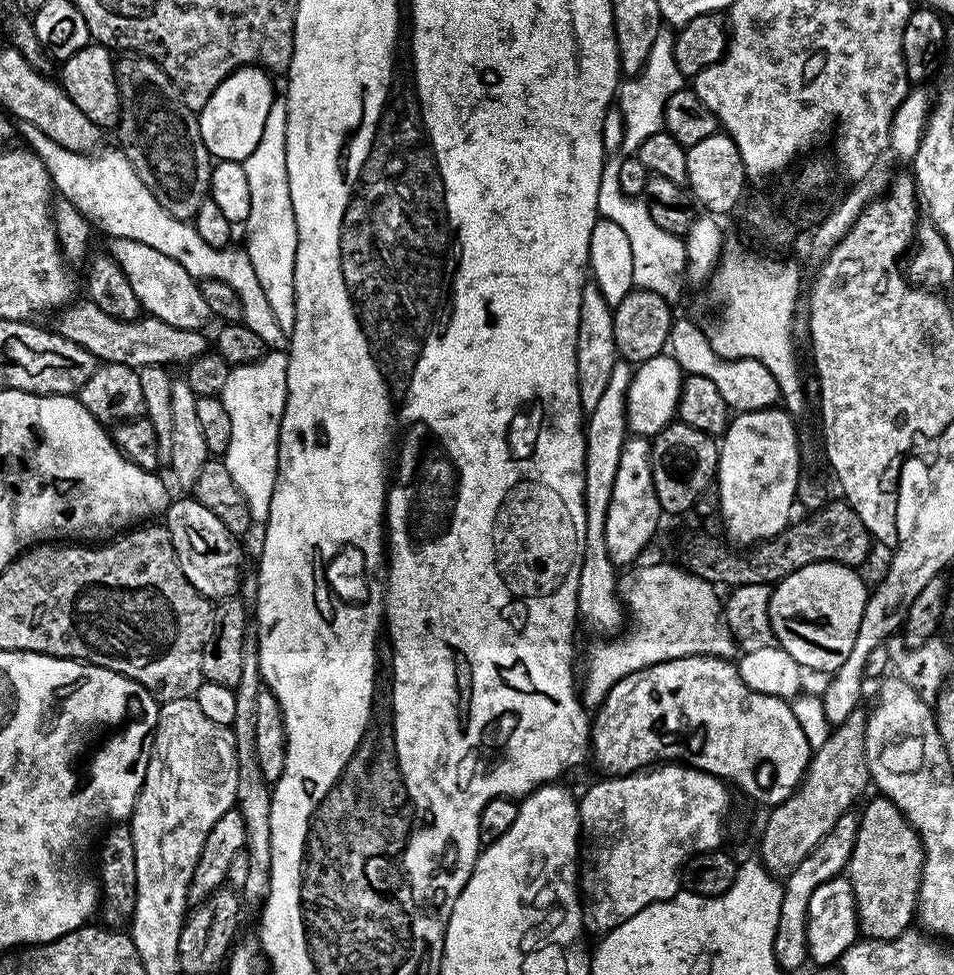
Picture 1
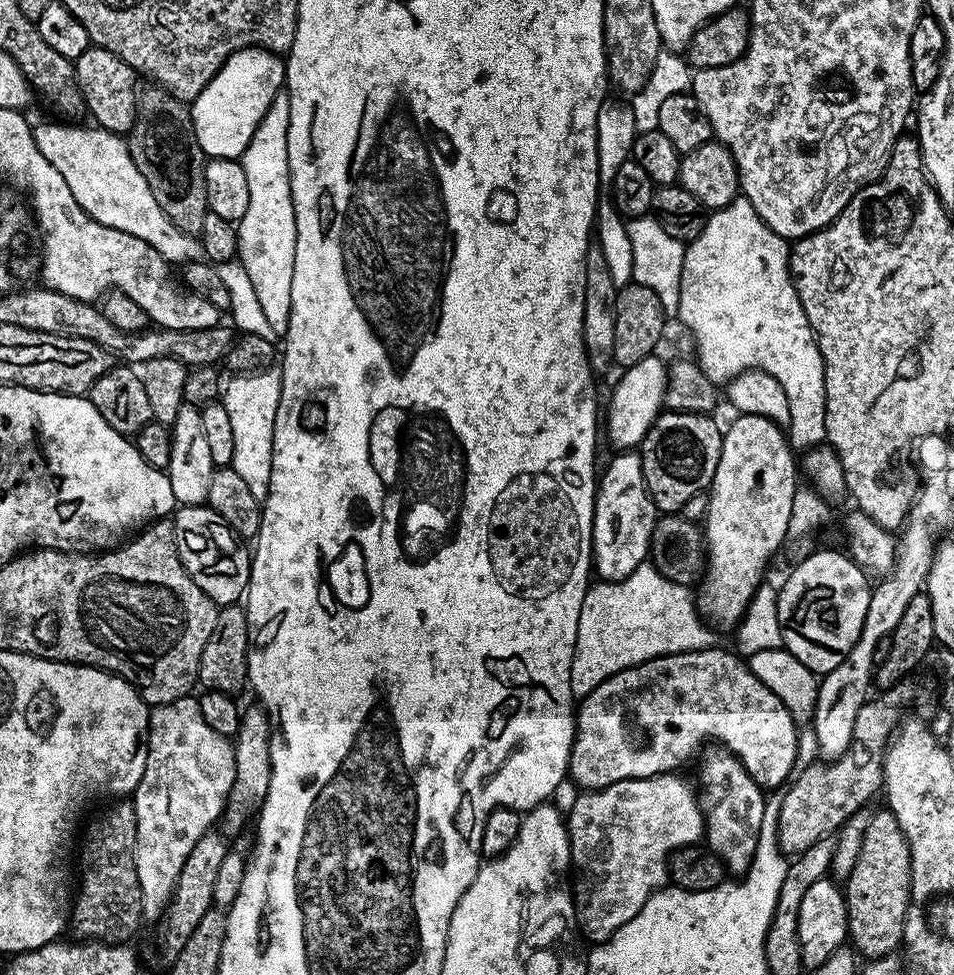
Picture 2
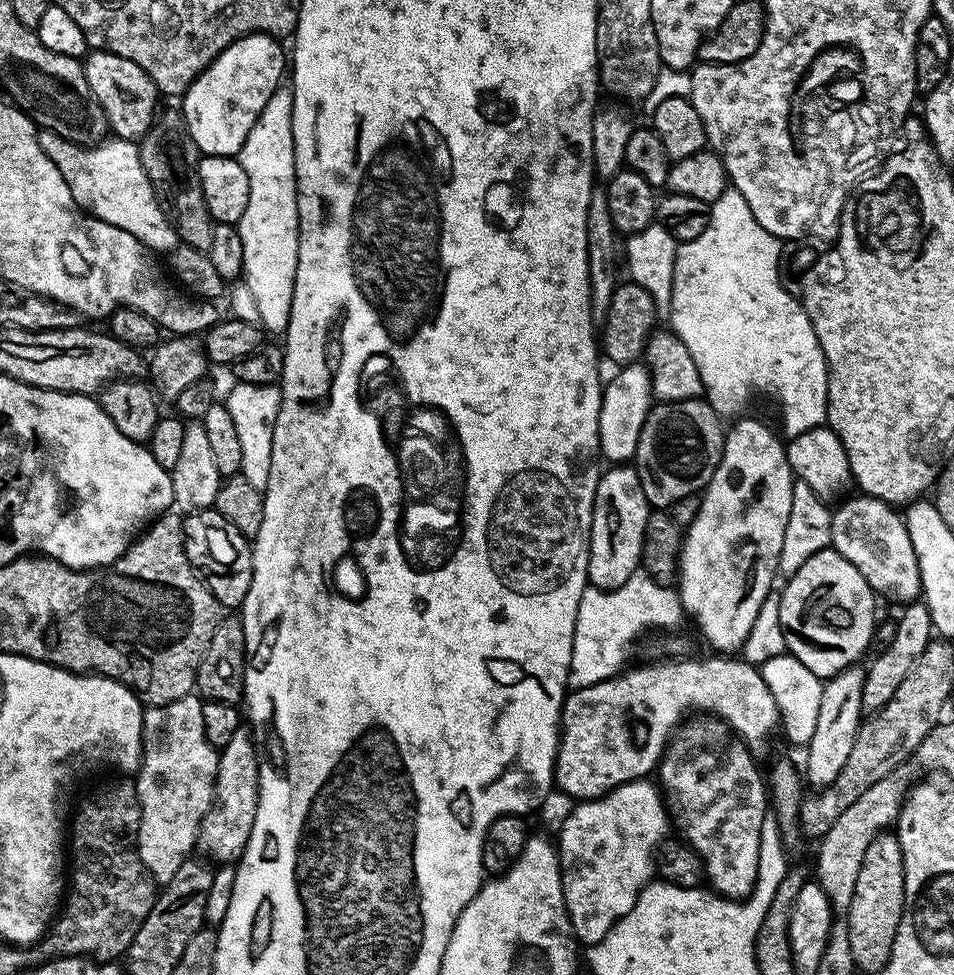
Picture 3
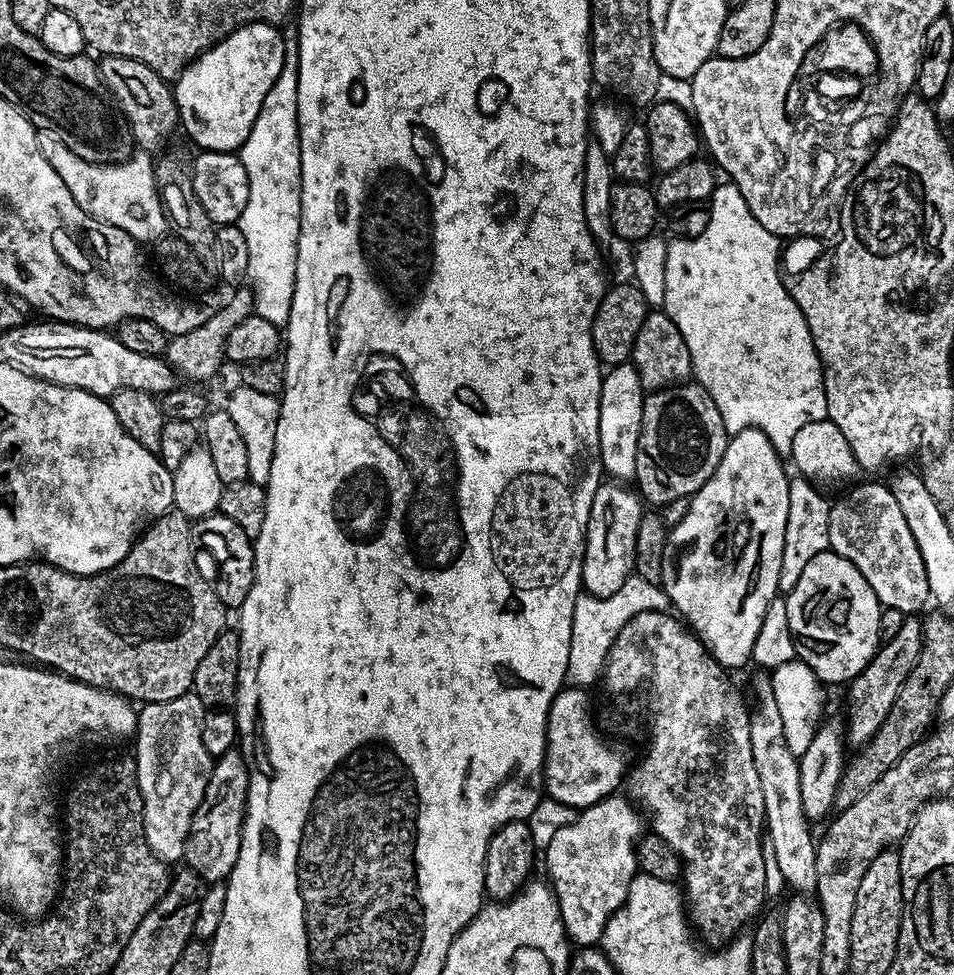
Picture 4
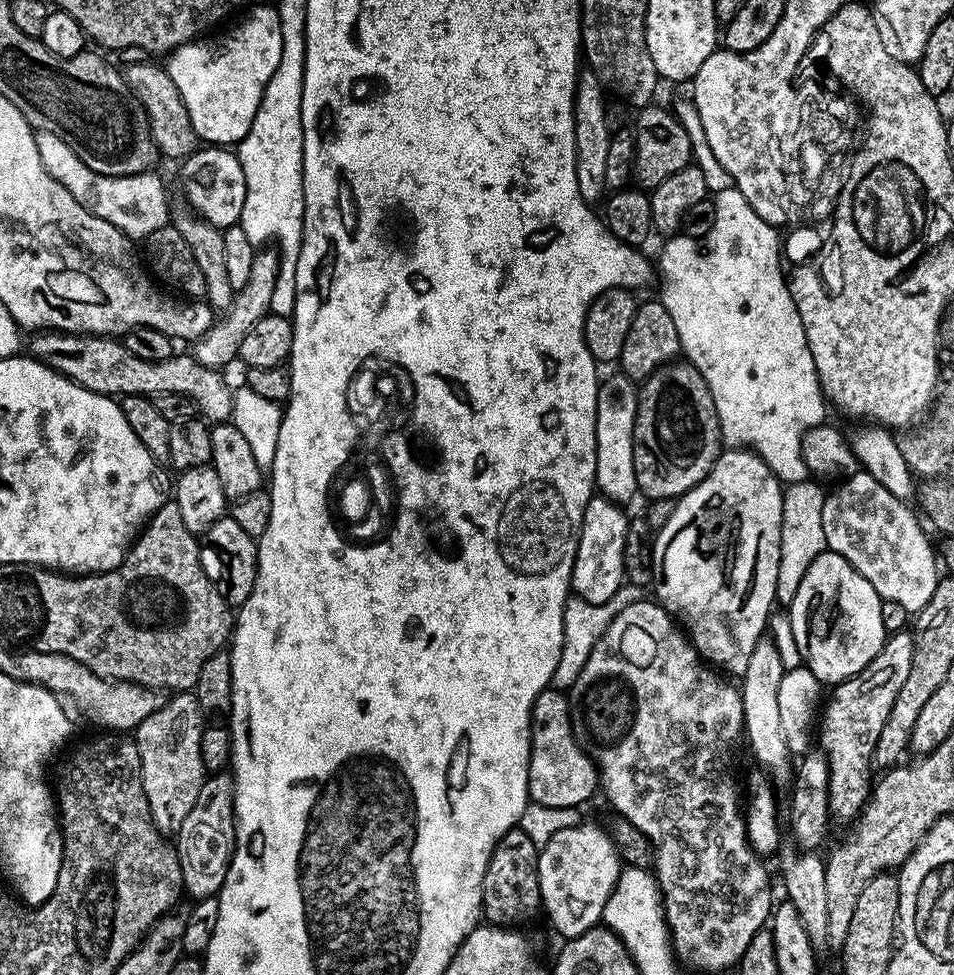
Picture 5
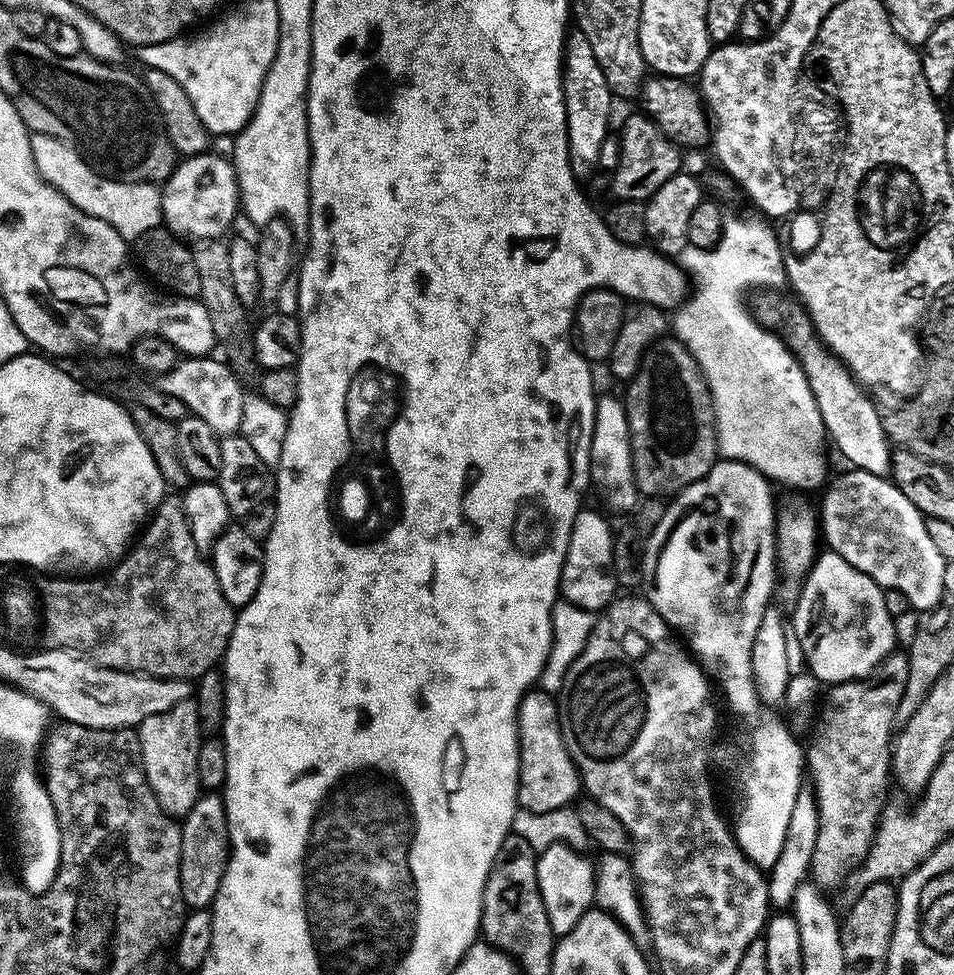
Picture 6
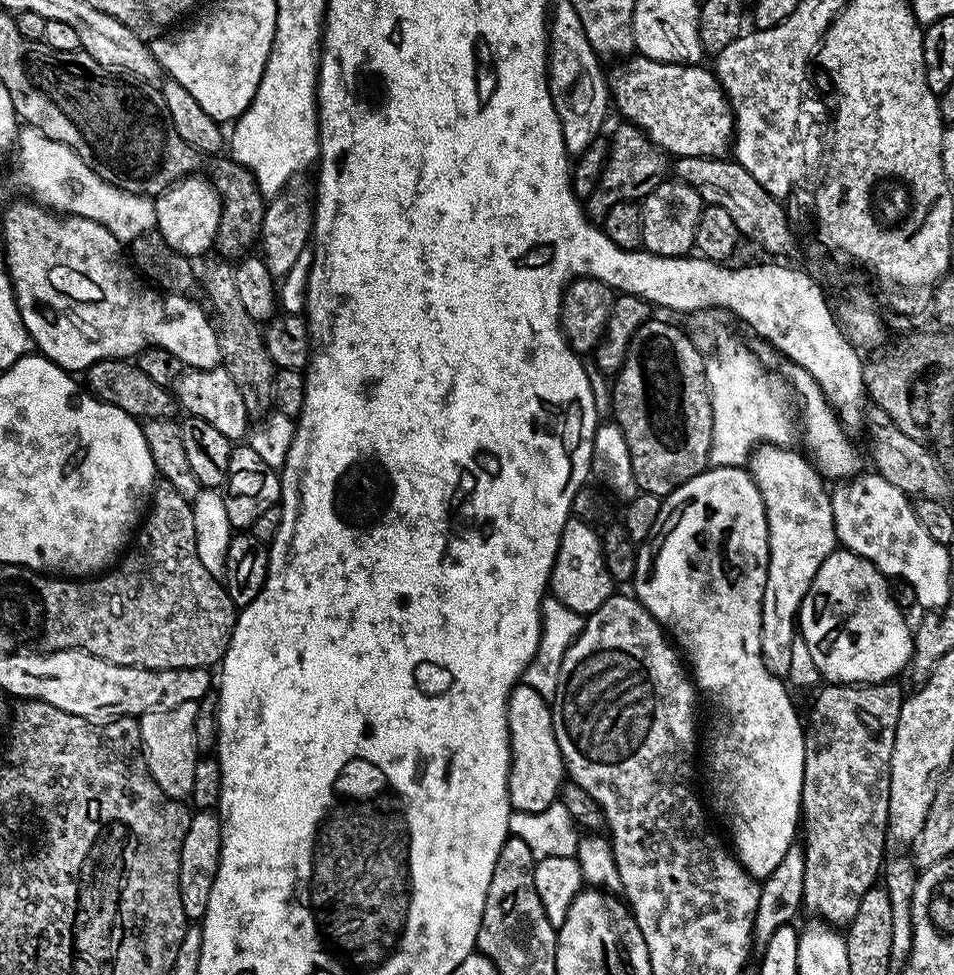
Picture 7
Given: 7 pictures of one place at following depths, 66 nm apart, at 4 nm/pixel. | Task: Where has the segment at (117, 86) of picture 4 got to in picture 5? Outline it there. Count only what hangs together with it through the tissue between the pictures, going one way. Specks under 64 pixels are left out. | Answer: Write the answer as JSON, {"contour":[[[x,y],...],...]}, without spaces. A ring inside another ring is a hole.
{"contour":[[[132,62],[123,69],[124,81],[128,89],[138,98],[138,102],[146,110],[152,137],[156,143],[156,151],[161,157],[169,156],[177,162],[192,155],[198,147],[198,137],[190,122],[190,114],[186,110],[186,102],[182,102],[182,94],[178,94],[178,86],[170,78],[167,67],[156,64],[140,64]]]}

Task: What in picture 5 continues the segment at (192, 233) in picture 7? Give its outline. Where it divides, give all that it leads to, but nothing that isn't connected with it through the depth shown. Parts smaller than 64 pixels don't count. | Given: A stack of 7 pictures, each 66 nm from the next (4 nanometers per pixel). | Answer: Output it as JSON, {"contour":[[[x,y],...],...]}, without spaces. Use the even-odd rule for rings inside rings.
{"contour":[[[200,146],[183,161],[182,167],[184,169],[181,170],[180,176],[184,179],[184,196],[188,199],[186,204],[191,211],[221,230],[240,223],[242,206],[246,202],[246,174],[242,174],[240,157],[235,151],[224,146]]]}

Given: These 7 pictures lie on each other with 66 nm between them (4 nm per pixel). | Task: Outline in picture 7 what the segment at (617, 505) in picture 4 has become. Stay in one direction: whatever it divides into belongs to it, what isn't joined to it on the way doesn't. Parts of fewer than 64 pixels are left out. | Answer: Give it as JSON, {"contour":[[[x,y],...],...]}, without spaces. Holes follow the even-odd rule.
{"contour":[[[569,518],[562,530],[558,554],[552,567],[551,595],[556,596],[562,606],[585,618],[598,610],[598,606],[602,606],[602,602],[606,602],[614,594],[614,581],[602,558],[600,537],[601,533],[593,525],[584,520]]]}

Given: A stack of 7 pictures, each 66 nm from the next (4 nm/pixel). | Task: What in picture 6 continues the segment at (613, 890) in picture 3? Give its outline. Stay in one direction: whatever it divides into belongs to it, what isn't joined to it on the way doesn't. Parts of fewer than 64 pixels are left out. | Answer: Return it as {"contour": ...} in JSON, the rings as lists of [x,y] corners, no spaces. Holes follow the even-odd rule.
{"contour":[[[554,844],[536,858],[538,890],[546,906],[546,918],[550,918],[553,937],[570,934],[578,926],[578,918],[593,907],[596,899],[596,864],[588,861],[583,851],[576,851],[568,844]]]}

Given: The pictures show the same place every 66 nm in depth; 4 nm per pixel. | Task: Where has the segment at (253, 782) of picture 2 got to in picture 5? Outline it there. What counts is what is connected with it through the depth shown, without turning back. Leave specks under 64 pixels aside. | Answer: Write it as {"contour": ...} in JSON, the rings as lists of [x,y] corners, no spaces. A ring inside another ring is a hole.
{"contour":[[[227,771],[217,772],[205,779],[202,790],[198,790],[198,802],[194,802],[190,814],[182,821],[182,826],[174,834],[174,847],[178,862],[182,866],[184,892],[192,895],[193,901],[219,897],[220,887],[226,882],[232,852],[236,849],[236,811],[234,810],[234,781]]]}

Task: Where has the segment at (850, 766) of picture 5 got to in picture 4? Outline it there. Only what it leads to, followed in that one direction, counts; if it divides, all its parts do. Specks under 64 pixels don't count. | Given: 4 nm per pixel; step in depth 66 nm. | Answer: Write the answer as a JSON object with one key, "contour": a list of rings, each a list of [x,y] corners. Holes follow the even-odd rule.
{"contour":[[[916,616],[905,617],[901,629],[894,634],[894,638],[885,641],[877,649],[874,659],[853,679],[848,690],[848,722],[846,724],[846,740],[849,745],[863,746],[868,739],[879,730],[886,714],[898,696],[902,682],[910,674],[913,664],[921,653],[922,638],[924,637],[923,623]]]}

